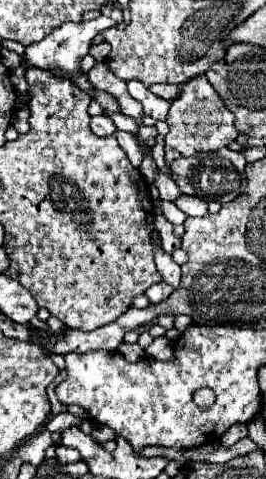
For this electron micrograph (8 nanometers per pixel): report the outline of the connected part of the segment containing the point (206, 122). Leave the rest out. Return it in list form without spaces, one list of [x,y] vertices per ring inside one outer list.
[[[201,74],[183,84],[181,94],[171,102],[167,124],[169,134],[165,136],[165,164],[171,164],[177,158],[191,158],[201,152],[217,152],[219,148],[229,146],[237,138],[235,116],[227,110],[219,94],[213,90],[209,80]]]

